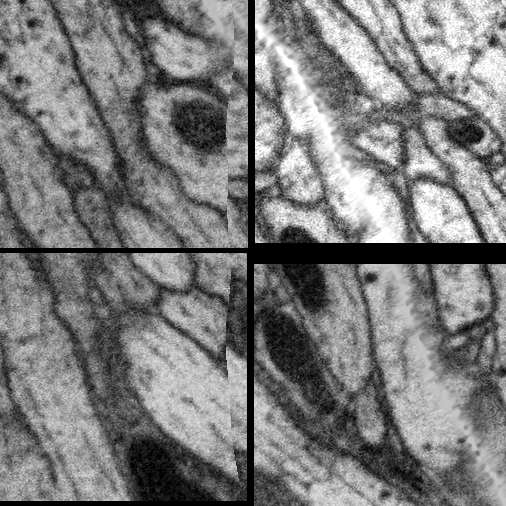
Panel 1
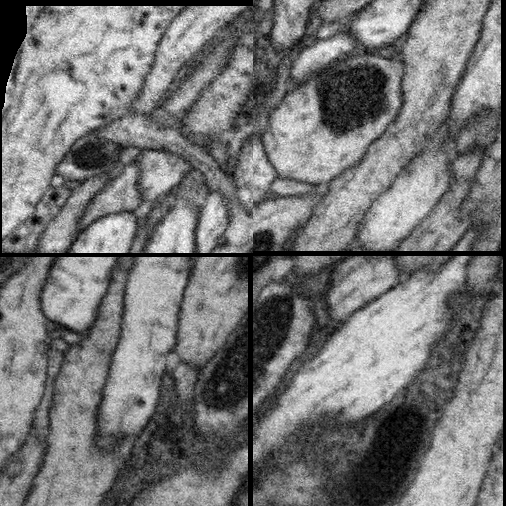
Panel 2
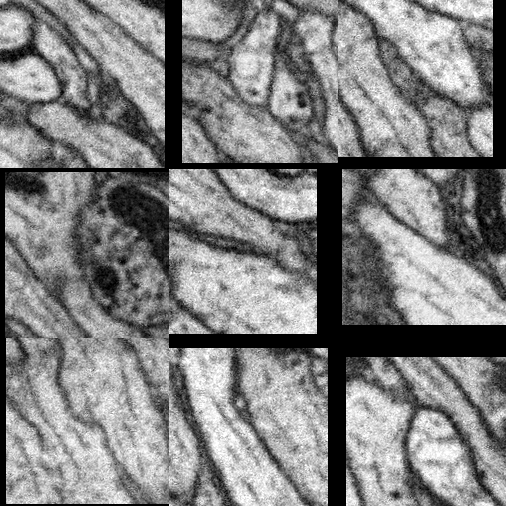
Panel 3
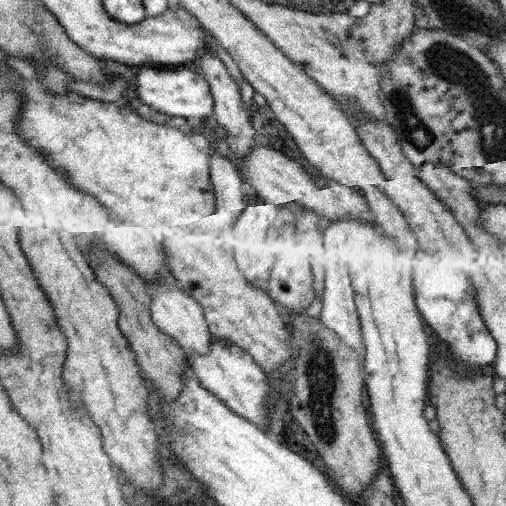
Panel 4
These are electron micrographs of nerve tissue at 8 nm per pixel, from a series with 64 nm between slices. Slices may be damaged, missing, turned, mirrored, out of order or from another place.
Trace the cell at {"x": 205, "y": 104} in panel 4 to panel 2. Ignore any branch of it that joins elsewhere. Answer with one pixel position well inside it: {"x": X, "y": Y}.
{"x": 380, "y": 24}

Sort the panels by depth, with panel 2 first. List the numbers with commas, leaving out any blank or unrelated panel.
2, 1, 4, 3

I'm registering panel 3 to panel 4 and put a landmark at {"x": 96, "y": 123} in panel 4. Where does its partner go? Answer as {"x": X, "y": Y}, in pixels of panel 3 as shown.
{"x": 262, "y": 281}

